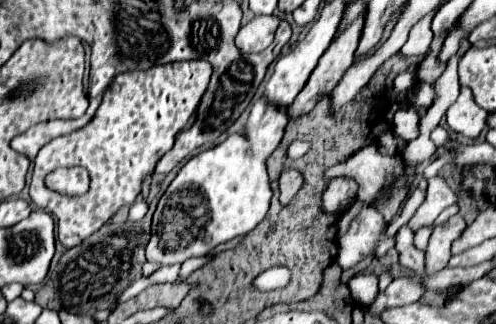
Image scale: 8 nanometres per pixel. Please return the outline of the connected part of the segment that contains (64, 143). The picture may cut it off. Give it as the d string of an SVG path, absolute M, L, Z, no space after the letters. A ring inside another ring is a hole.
M205 59L155 65L149 71L127 71L125 75L119 75L109 85L95 117L83 129L69 133L69 135L61 135L39 151L39 155L35 157L35 169L33 169L31 185L29 185L29 197L39 209L49 211L57 217L57 237L65 247L75 247L85 237L89 237L93 231L103 227L123 205L131 205L135 201L135 197L141 193L143 177L153 173L157 161L163 157L163 153L167 153L173 147L177 133L183 131L189 117L195 113L195 109L201 101L201 95L205 93L207 85L209 85L209 77L211 77L211 63ZM75 165L85 167L91 175L91 187L85 195L65 197L65 195L45 189L43 179L49 171L62 167L75 167Z

